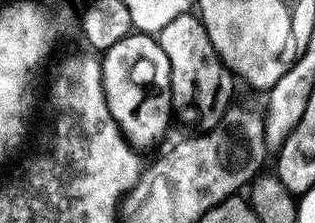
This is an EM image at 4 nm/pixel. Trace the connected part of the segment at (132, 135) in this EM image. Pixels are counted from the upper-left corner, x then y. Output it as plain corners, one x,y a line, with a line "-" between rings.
132,33
102,52
103,88
109,111
128,142
137,149
151,147
171,123
173,68
154,34

